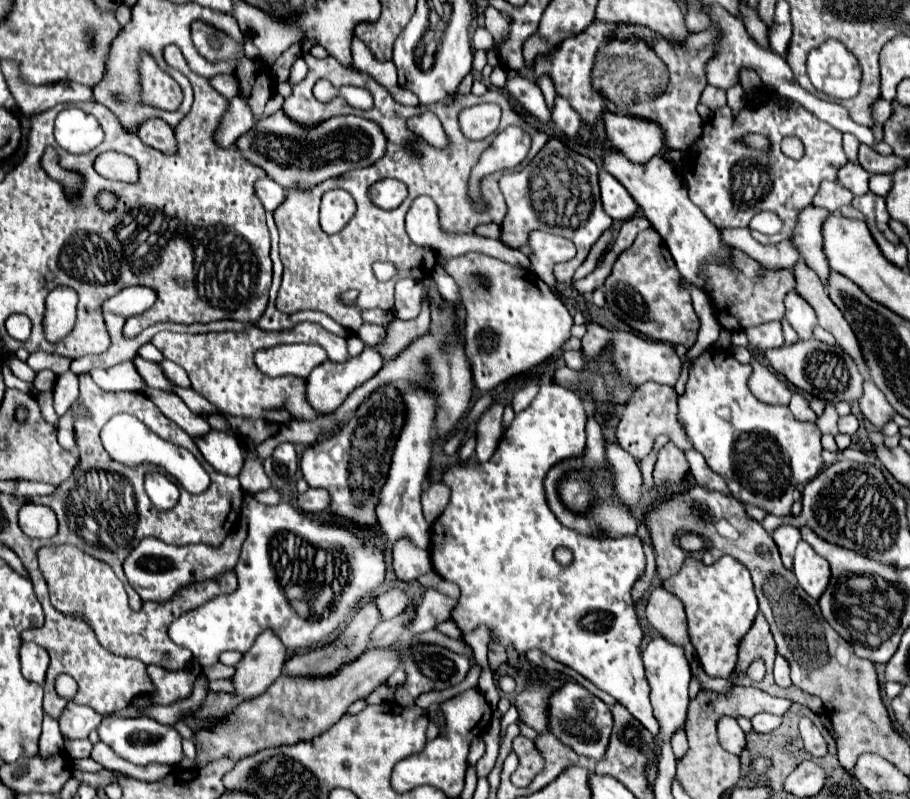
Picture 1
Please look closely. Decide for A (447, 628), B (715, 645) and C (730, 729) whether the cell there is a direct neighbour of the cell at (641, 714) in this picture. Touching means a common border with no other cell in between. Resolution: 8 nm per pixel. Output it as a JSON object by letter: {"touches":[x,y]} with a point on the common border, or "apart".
{"A":{"touches":[457,625]},"B":"apart","C":"apart"}

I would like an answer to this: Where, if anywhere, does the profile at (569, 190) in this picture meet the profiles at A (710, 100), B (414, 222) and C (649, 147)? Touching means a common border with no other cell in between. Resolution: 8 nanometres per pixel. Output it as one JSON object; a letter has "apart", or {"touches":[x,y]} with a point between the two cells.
{"A":"apart","B":{"touches":[507,245]},"C":"apart"}

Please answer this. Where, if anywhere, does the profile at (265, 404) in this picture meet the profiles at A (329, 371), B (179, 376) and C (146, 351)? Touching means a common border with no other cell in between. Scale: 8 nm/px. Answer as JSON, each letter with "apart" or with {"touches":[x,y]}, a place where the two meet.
{"A":{"touches":[307,400]},"B":{"touches":[182,368]},"C":{"touches":[157,349]}}

